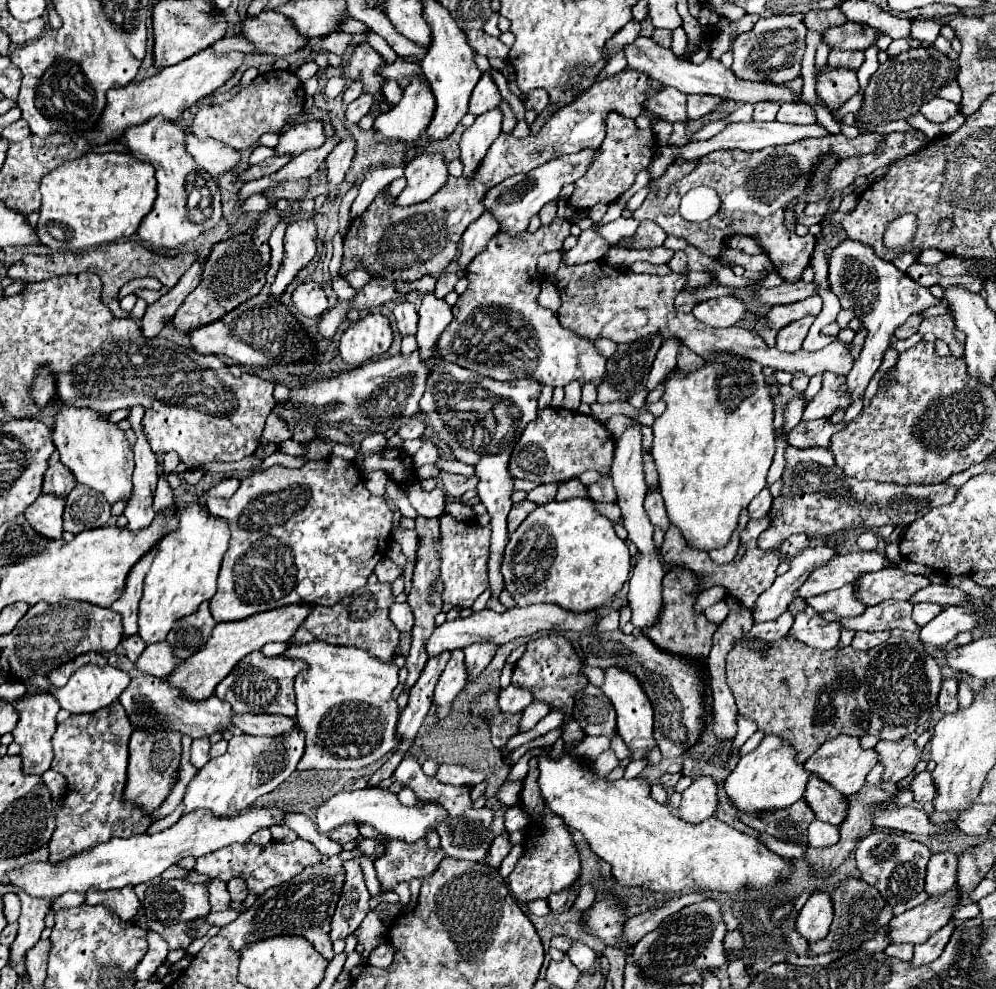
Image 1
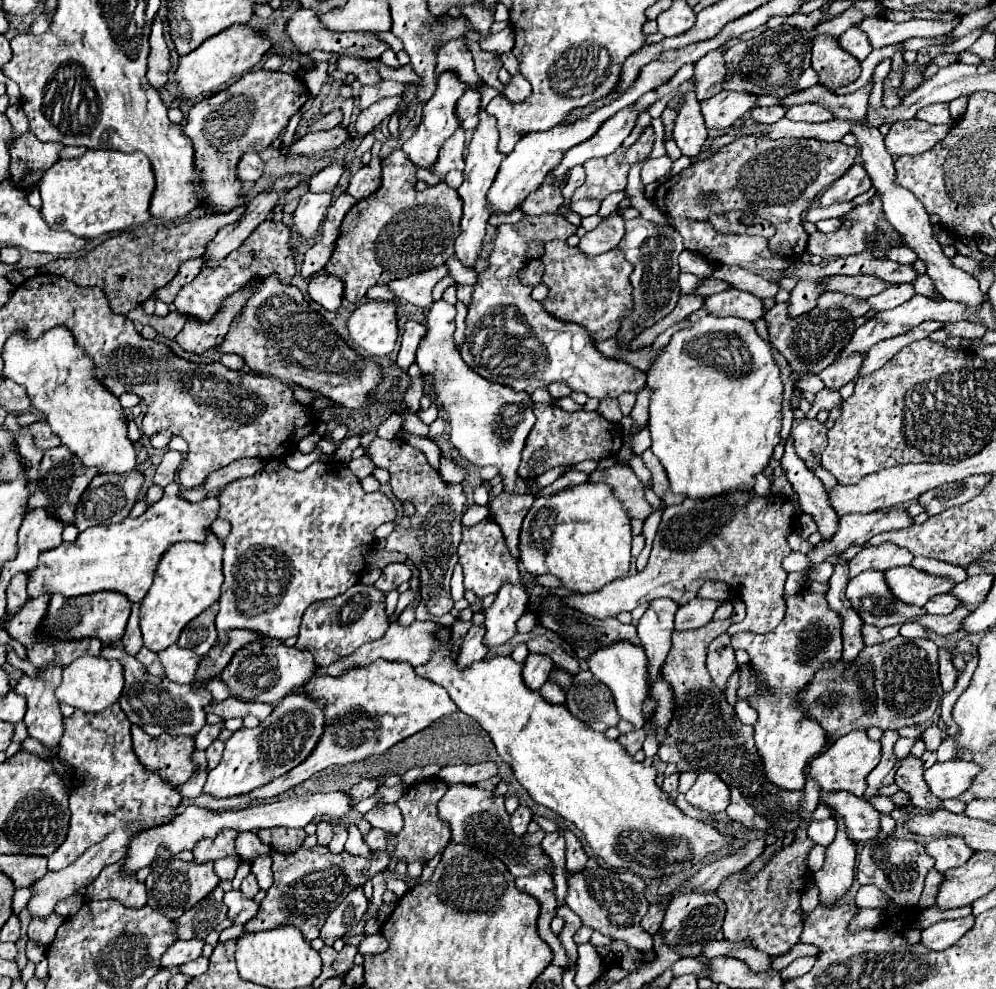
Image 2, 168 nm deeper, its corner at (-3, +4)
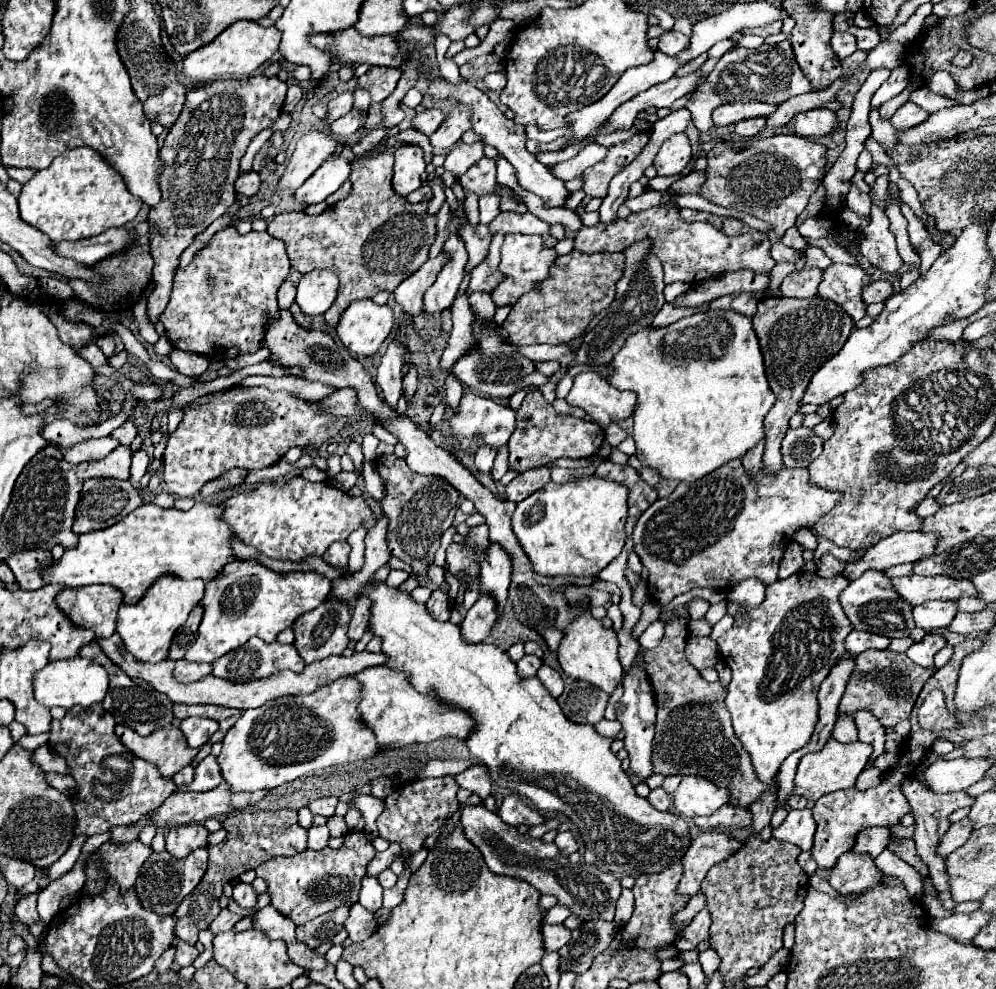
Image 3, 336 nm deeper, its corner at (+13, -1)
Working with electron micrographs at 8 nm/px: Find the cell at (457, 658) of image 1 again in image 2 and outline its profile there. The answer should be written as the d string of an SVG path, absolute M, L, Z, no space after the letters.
M472 626L468 630L468 634L462 640L458 660L456 660L458 668L466 670L468 666L484 660L484 656L488 654L488 650L484 650L484 646L482 646L482 636L484 636L484 626Z

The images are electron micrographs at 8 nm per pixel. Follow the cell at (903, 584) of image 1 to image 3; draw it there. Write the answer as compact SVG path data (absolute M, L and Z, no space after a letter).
M894 577L892 585L910 605L920 605L932 599L960 599L960 597L976 597L978 591L968 579L952 579L952 577Z

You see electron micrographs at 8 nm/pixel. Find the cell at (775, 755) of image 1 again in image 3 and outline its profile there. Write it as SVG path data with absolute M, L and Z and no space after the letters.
M798 571L786 579L778 579L776 583L766 587L764 601L756 607L744 607L740 603L728 603L728 615L748 615L746 623L734 623L730 631L726 631L718 639L718 649L726 665L732 669L732 681L728 685L726 707L732 715L732 727L736 737L744 745L744 749L752 757L754 771L762 783L772 783L782 761L796 749L804 747L810 741L814 725L818 721L818 689L820 683L828 677L830 669L840 661L854 655L848 653L844 641L848 633L854 629L848 617L842 611L838 601L840 591L848 585L844 575L834 577L818 577L816 573Z

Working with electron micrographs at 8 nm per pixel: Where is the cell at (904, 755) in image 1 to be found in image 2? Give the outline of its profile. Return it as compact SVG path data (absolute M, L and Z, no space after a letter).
M908 754L906 758L900 760L900 766L896 770L896 786L900 790L904 790L906 794L910 794L910 800L914 806L926 808L926 810L936 810L936 808L940 808L940 800L930 794L922 774L924 774L922 760Z

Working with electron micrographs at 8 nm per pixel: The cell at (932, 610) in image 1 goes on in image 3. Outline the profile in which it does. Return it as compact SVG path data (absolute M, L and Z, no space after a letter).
M928 601L914 607L914 623L922 629L946 629L958 613L956 601Z

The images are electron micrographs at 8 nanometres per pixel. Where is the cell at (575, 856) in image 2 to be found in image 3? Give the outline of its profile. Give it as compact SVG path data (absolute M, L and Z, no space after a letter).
M570 831L558 833L558 837L556 837L556 845L560 847L562 855L570 855L570 853L574 853L574 851L578 849L578 843L576 843L576 839L574 839L574 835L572 835Z

